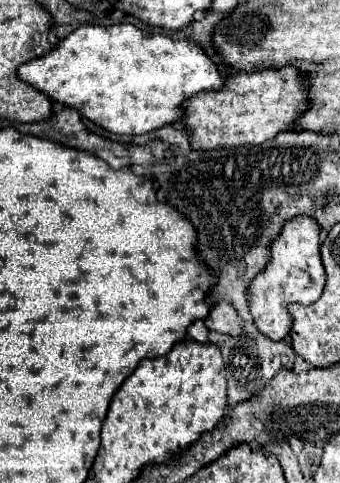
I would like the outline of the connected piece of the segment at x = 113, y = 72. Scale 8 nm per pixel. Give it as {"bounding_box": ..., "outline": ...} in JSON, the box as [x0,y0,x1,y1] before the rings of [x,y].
{"bounding_box":[18,23,224,135],"outline":[[[131,23],[102,27],[81,25],[44,57],[18,69],[18,77],[52,101],[74,107],[80,115],[112,133],[142,135],[182,117],[182,103],[200,91],[224,85],[218,67],[188,39],[146,33]]]}

